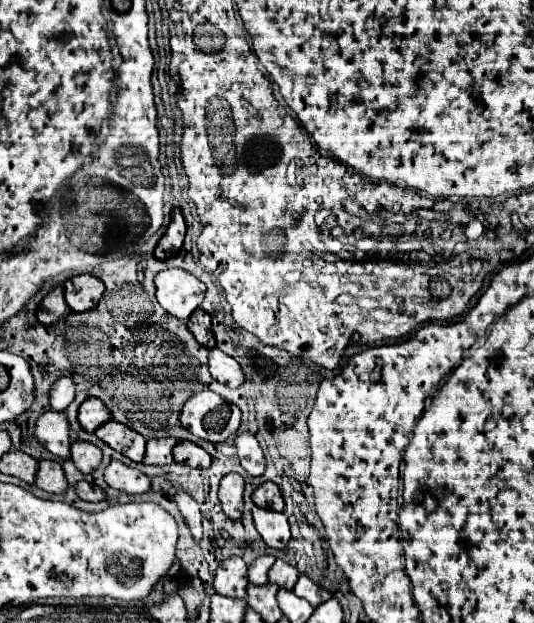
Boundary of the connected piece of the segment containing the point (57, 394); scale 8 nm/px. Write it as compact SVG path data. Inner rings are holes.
M62 377L54 383L54 387L50 389L50 405L54 411L64 411L72 401L74 401L76 389L74 389L74 381L70 377Z

